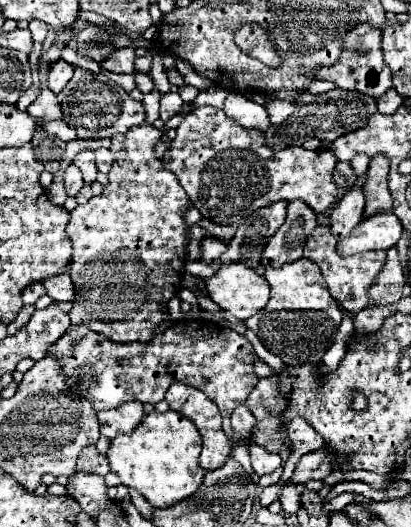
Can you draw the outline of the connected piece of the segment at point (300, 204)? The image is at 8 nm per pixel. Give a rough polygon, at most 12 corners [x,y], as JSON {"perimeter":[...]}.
{"perimeter":[[291,200],[285,222],[265,246],[263,264],[283,266],[303,256],[317,214]]}

